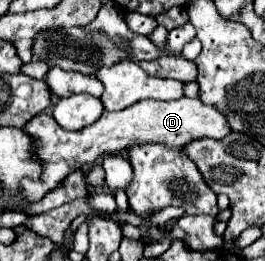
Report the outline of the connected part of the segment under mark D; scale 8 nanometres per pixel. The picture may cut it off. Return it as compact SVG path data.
M178 98L170 102L158 102L158 100L146 100L136 102L134 106L128 106L126 110L118 112L106 112L94 126L86 126L76 132L68 132L48 114L42 112L34 116L26 124L26 132L32 134L38 142L38 156L44 162L44 174L40 182L26 180L22 184L22 190L26 192L28 200L38 200L44 194L48 194L50 188L58 186L72 170L84 168L94 164L98 156L106 154L118 154L124 152L132 144L146 144L146 142L162 142L168 146L184 146L192 140L200 138L214 138L220 140L232 132L226 116L216 108L204 104L200 98Z

